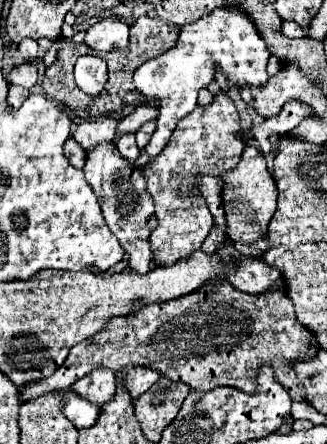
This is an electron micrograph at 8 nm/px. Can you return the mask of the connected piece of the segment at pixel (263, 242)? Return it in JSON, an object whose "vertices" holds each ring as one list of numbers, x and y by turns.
{"vertices":[[263,238,253,245,241,245,239,243,235,243,236,249,245,256,249,256,252,258,261,258,265,251,271,247,271,244,267,238]]}

